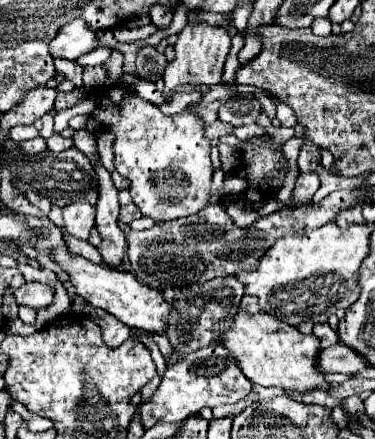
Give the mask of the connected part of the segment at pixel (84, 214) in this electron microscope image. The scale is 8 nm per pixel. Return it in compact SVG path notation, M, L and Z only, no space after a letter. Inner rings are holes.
M87 201L65 205L63 221L65 221L65 229L69 235L87 241L89 231L95 227L95 207L91 207Z

